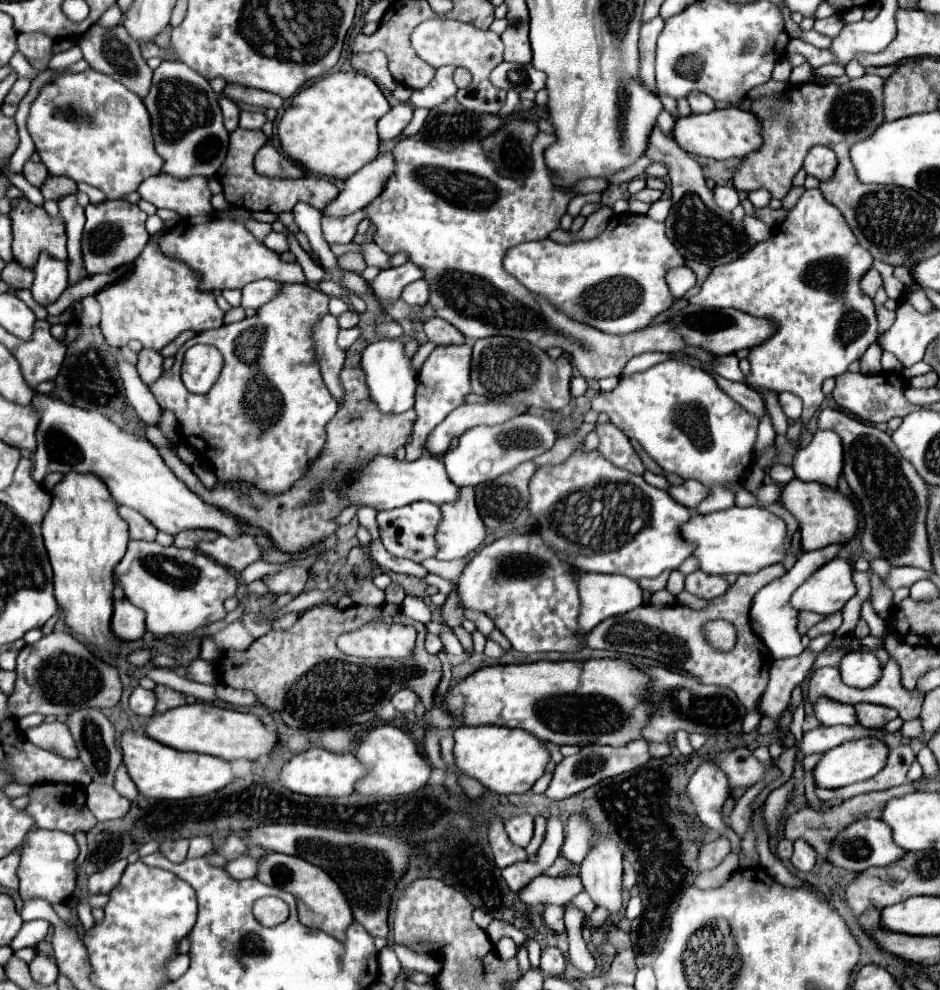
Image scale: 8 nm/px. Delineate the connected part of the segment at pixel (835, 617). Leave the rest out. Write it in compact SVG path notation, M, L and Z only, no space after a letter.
M833 613L825 621L811 627L807 635L809 635L809 639L815 639L817 635L823 635L823 633L835 633L839 627L841 627L841 613Z

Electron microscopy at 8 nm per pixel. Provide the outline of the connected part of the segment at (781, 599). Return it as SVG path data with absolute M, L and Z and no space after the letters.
M829 545L817 551L805 551L797 563L787 571L787 575L771 581L769 585L765 585L751 603L751 619L757 619L757 623L761 623L761 639L763 643L769 647L771 655L775 659L785 659L785 657L793 657L793 655L801 655L801 651L805 649L801 645L801 635L797 631L797 619L799 619L799 611L793 609L789 605L789 599L793 595L793 591L799 587L799 583L805 583L805 579L809 579L811 571L817 571L819 567L823 567L825 563L829 563L837 551L841 549L841 545Z

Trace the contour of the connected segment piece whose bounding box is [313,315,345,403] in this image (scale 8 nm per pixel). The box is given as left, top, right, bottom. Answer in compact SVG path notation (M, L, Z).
M327 315L315 331L315 347L317 347L317 355L321 361L321 373L323 373L323 381L327 385L327 389L331 391L331 395L335 397L337 403L343 403L343 387L339 381L339 373L343 369L345 363L345 351L341 351L337 347L337 333L339 333L339 325L337 325L337 317Z

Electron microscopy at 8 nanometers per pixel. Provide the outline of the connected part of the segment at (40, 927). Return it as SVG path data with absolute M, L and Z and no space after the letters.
M27 921L27 923L23 923L21 931L15 935L15 939L9 947L13 951L23 949L23 947L35 947L47 935L47 929L49 929L47 921Z

